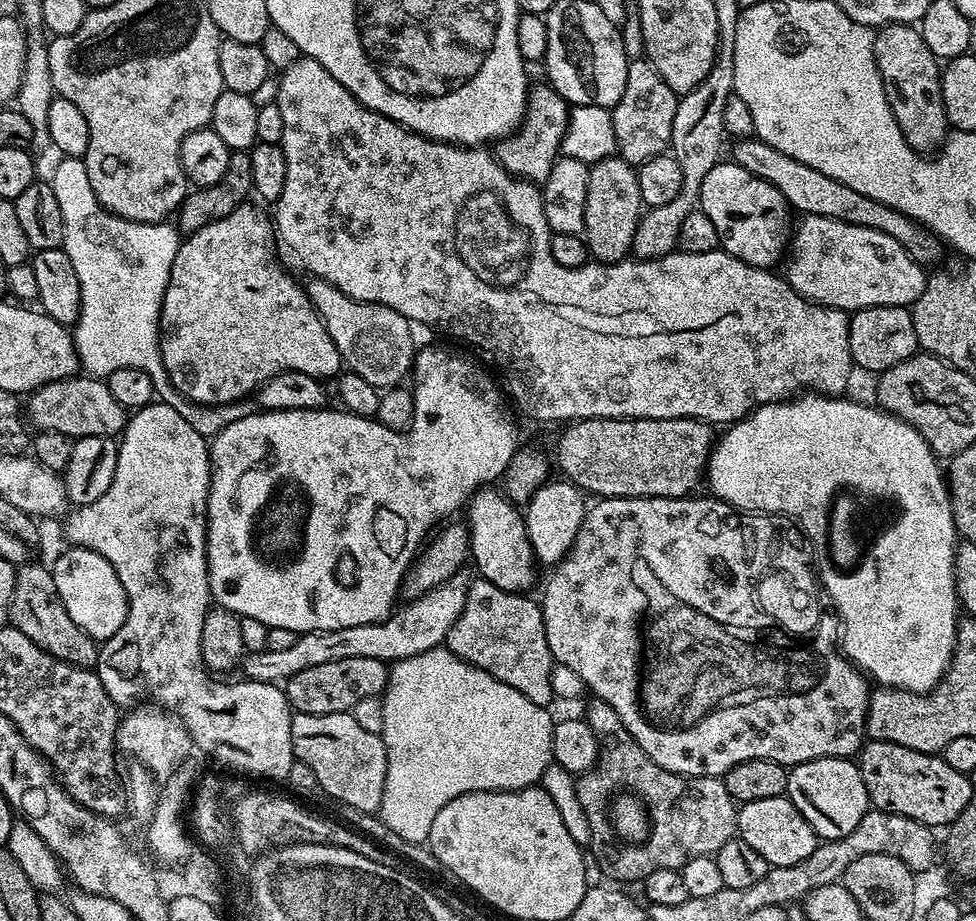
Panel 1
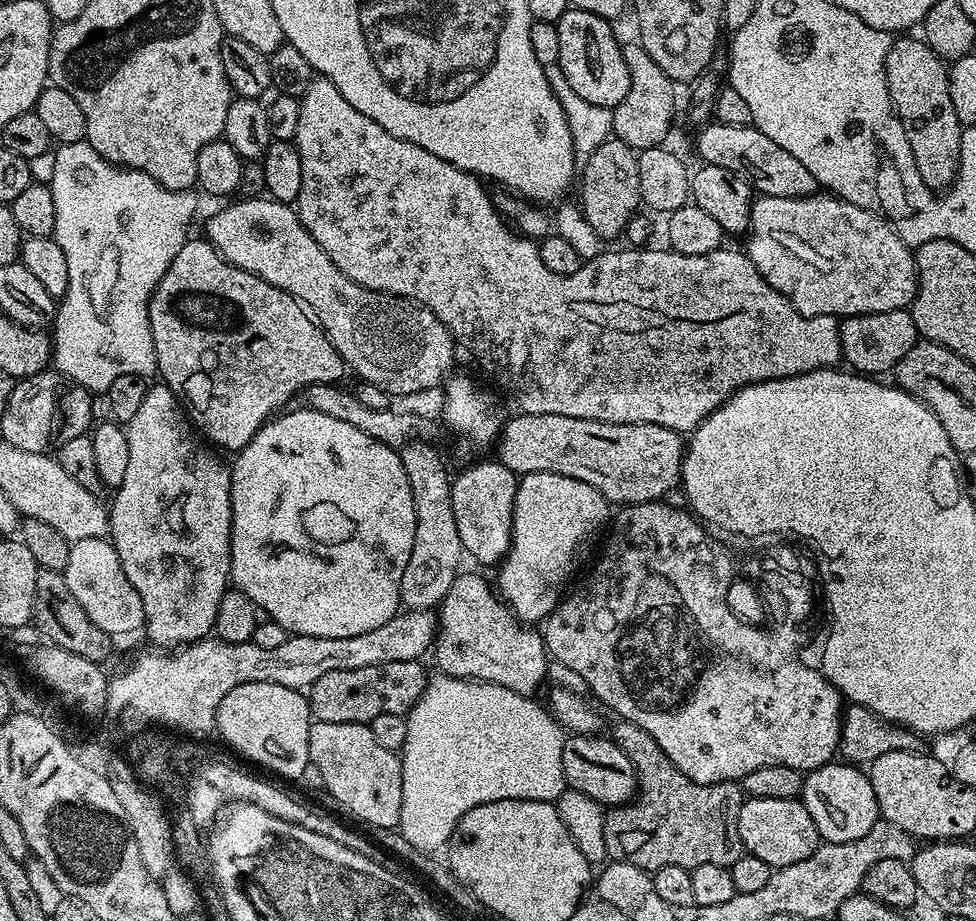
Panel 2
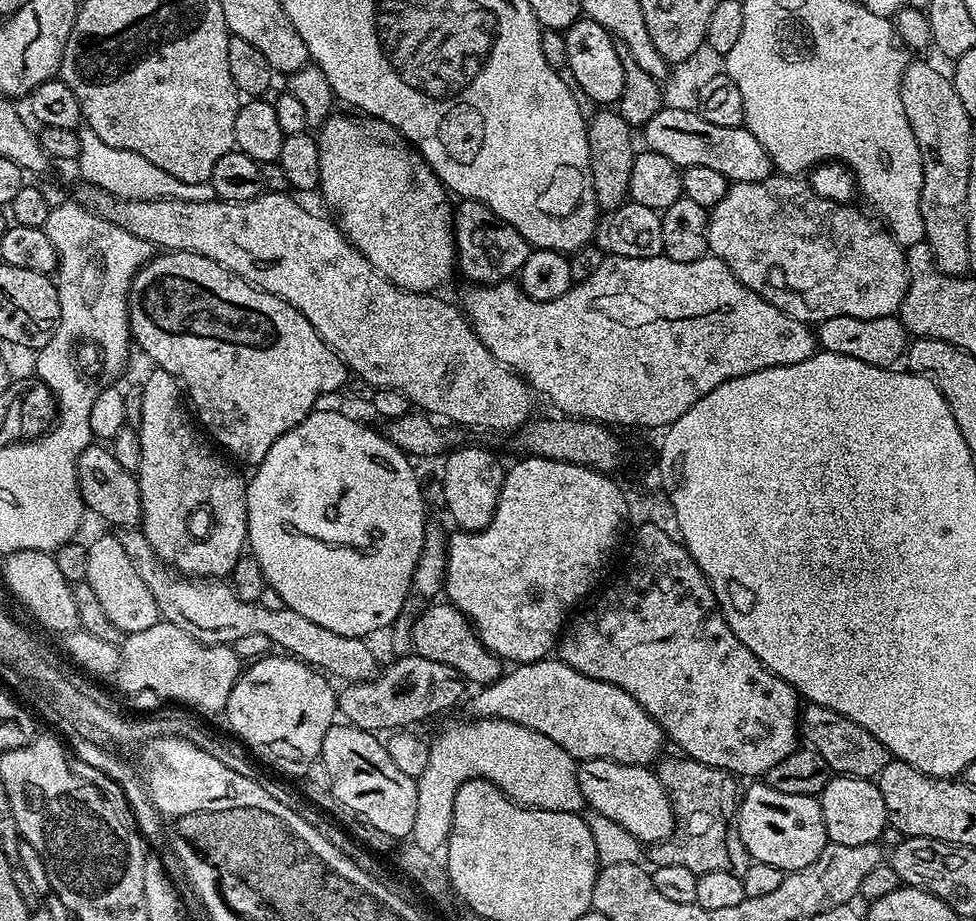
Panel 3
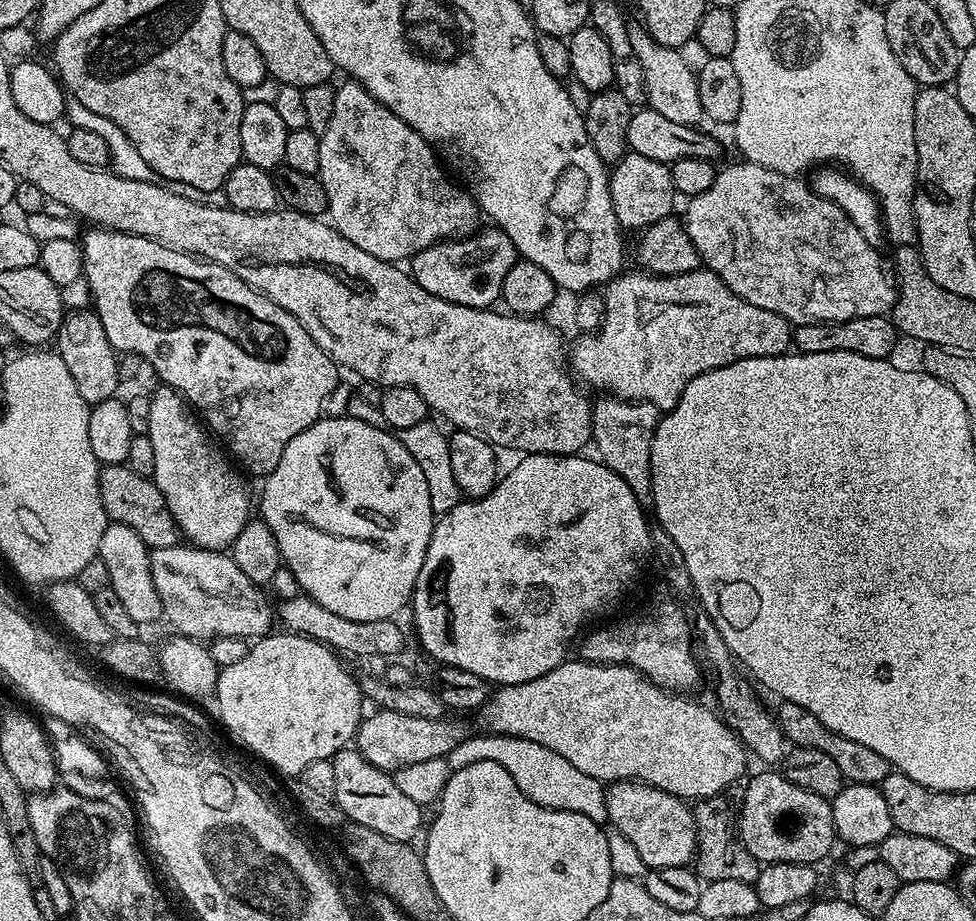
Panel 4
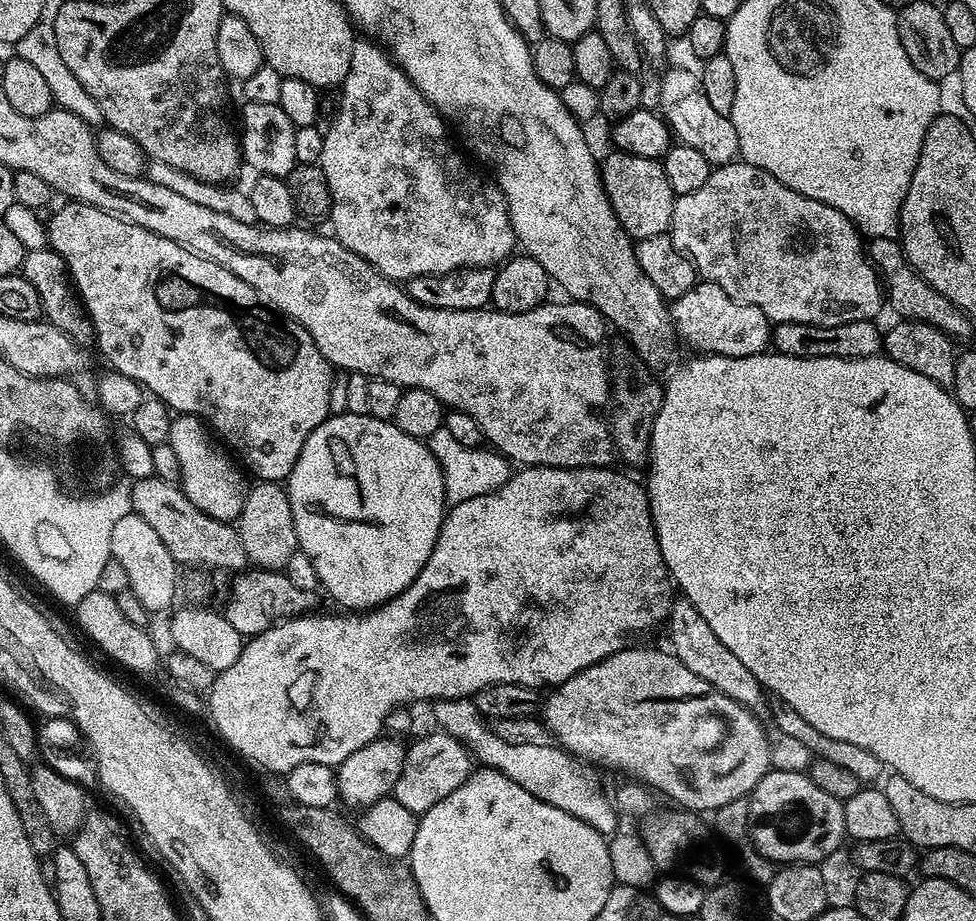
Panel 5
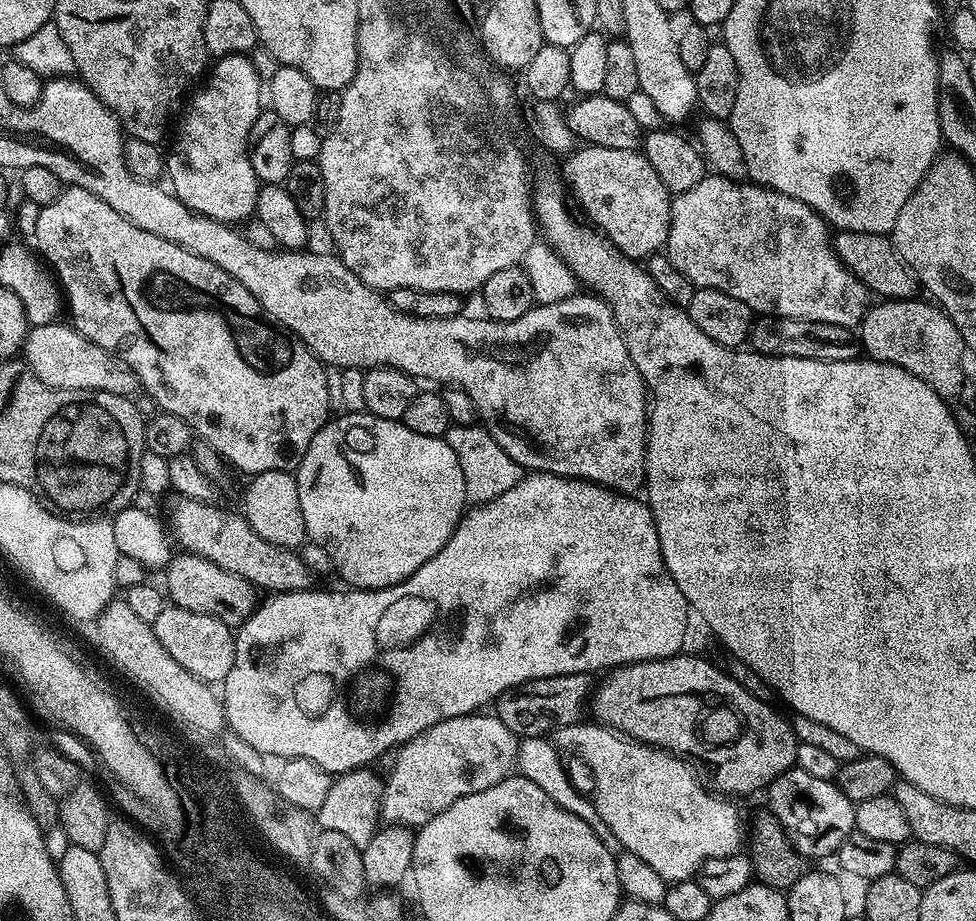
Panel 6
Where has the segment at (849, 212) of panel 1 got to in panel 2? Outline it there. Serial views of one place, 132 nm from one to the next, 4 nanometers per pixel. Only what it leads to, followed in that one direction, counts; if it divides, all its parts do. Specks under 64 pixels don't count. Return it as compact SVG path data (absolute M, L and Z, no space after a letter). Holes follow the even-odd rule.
M709 122L699 129L696 136L696 152L705 164L721 164L726 170L738 174L747 180L753 189L762 196L815 196L818 185L814 174L794 158L794 154L786 154L778 142L766 138L754 126L726 126L719 122Z

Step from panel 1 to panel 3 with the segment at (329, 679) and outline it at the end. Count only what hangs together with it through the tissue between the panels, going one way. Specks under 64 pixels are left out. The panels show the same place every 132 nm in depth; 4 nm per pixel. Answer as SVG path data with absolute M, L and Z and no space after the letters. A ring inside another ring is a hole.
M417 654L402 656L391 662L393 664L389 668L381 667L373 679L359 680L357 684L345 683L339 689L338 712L347 723L373 734L404 730L416 726L412 724L419 720L428 720L439 712L450 711L460 699L465 699L465 678L450 666Z

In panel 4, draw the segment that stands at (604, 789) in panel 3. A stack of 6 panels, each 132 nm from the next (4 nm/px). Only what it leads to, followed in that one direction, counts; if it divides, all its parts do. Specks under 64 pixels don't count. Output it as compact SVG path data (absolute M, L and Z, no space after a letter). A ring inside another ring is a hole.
M617 780L607 785L606 810L607 823L634 842L648 869L666 866L682 868L693 863L696 855L696 817L693 809L680 797L644 784L641 780Z

